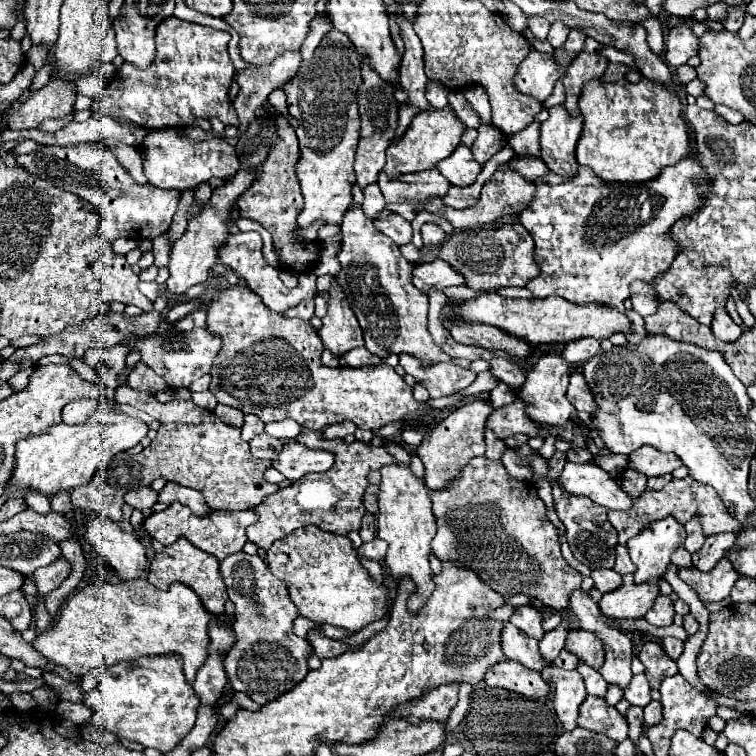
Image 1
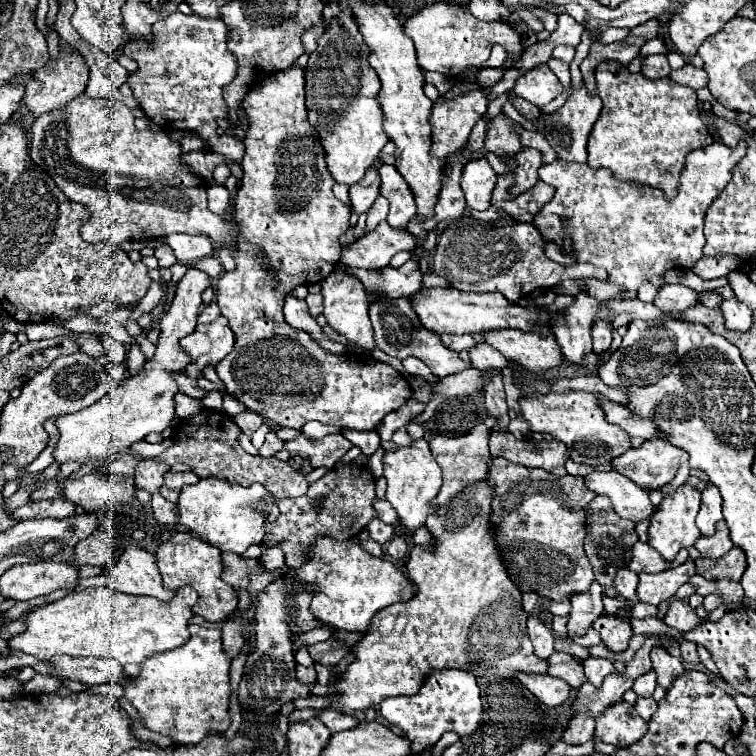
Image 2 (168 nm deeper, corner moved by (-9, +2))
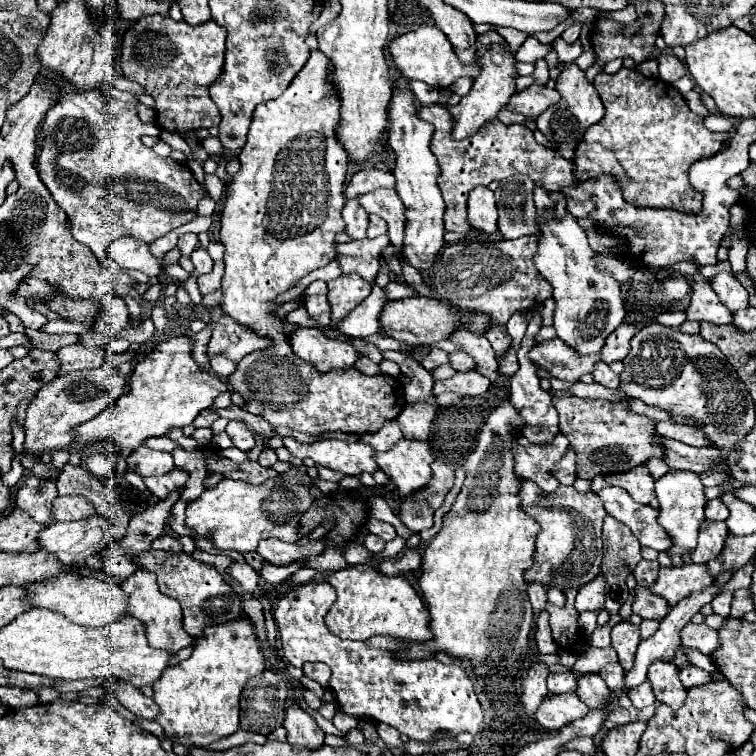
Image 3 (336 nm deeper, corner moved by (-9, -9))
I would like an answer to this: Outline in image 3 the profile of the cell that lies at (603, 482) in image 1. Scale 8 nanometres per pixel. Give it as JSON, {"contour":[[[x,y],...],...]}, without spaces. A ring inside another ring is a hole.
{"contour":[[[603,488],[603,492],[599,492],[599,498],[603,500],[607,514],[627,524],[641,542],[641,546],[653,548],[657,552],[673,546],[673,540],[667,536],[667,532],[659,528],[657,508],[649,504],[637,504],[627,496],[627,492],[623,492],[623,488]]]}

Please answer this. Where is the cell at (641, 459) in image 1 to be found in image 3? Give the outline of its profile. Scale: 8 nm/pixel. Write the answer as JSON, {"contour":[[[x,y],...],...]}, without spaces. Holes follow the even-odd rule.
{"contour":[[[641,466],[641,468],[633,468],[631,472],[623,472],[623,474],[599,474],[599,476],[595,476],[591,480],[591,492],[597,494],[607,484],[609,486],[619,486],[619,488],[627,490],[635,502],[649,504],[651,500],[655,500],[653,482],[655,480],[651,478],[647,466]]]}

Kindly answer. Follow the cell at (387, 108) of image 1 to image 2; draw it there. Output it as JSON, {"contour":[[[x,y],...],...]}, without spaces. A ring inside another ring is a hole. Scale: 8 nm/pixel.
{"contour":[[[375,159],[375,165],[371,165],[371,169],[367,171],[367,177],[359,185],[353,185],[349,189],[349,199],[355,213],[365,213],[373,205],[373,201],[379,197],[381,179],[379,179],[377,169],[381,163],[383,163],[381,159]]]}

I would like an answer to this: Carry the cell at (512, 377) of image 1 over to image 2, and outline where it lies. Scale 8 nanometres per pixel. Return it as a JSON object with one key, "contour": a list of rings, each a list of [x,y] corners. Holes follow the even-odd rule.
{"contour":[[[479,343],[479,347],[475,347],[475,349],[471,349],[469,355],[471,355],[471,365],[481,371],[487,371],[487,369],[503,371],[511,365],[511,361],[507,357],[503,357],[499,351],[495,351],[483,343]]]}

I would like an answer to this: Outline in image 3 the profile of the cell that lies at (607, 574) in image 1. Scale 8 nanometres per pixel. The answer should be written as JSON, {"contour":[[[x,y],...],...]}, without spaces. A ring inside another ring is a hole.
{"contour":[[[637,588],[637,596],[633,602],[633,612],[639,614],[641,618],[653,618],[653,620],[663,620],[669,612],[667,600],[661,600],[661,596],[649,592],[649,588]]]}

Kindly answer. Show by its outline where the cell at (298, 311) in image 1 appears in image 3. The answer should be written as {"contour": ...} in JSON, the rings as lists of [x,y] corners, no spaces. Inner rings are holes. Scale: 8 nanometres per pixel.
{"contour":[[[325,294],[317,296],[305,296],[305,308],[311,318],[315,318],[323,326],[331,326],[331,306],[327,302]]]}

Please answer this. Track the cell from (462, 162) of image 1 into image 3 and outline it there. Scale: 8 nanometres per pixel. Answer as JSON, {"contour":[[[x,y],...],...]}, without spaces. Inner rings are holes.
{"contour":[[[477,186],[469,192],[469,222],[483,232],[497,232],[497,204],[487,186]]]}

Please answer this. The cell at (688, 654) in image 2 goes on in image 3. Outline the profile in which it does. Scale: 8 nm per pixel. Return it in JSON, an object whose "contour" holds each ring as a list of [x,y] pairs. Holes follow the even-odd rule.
{"contour":[[[689,666],[689,668],[683,668],[683,670],[679,672],[679,678],[681,678],[683,686],[689,690],[689,688],[693,688],[693,686],[703,686],[703,684],[707,684],[707,682],[709,682],[709,672],[705,672],[705,670],[697,668],[697,666]]]}

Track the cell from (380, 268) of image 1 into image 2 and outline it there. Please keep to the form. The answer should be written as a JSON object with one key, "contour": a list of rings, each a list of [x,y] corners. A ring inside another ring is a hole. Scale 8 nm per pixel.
{"contour":[[[371,293],[369,295],[369,317],[375,329],[375,343],[381,351],[385,351],[391,357],[419,357],[423,363],[429,365],[429,369],[437,375],[437,377],[445,377],[451,373],[459,373],[463,369],[467,369],[469,365],[463,363],[459,359],[459,355],[451,349],[447,349],[441,341],[441,337],[437,333],[431,333],[429,329],[425,329],[417,317],[417,313],[411,307],[411,297],[397,297],[397,299],[385,299],[381,301],[381,297],[375,297]]]}

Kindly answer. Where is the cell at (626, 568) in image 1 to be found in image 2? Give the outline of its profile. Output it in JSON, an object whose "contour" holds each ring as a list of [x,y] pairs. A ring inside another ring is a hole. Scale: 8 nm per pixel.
{"contour":[[[637,541],[633,545],[633,559],[629,563],[629,569],[633,573],[659,573],[663,569],[669,569],[671,563],[665,563],[655,549],[651,549],[647,543]]]}

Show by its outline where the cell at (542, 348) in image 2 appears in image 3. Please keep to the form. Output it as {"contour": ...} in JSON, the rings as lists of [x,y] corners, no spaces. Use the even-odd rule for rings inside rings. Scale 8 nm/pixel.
{"contour":[[[547,340],[535,344],[529,352],[531,362],[539,364],[551,376],[567,382],[577,382],[583,374],[591,374],[595,364],[601,362],[601,352],[597,354],[579,354],[569,348],[563,340]]]}

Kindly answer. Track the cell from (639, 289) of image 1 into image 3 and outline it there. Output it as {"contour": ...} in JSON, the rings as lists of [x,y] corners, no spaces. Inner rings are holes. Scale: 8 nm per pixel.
{"contour":[[[700,272],[693,275],[691,304],[685,310],[687,318],[691,320],[707,320],[713,324],[731,324],[733,322],[733,314],[729,312],[727,306],[723,306],[719,302],[719,298],[715,296],[715,292],[711,292],[709,280]]]}

